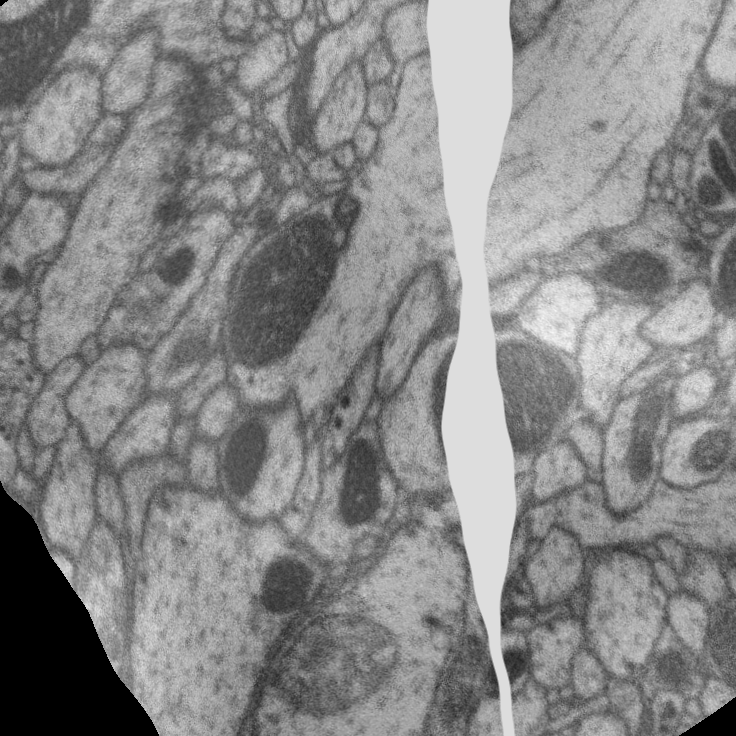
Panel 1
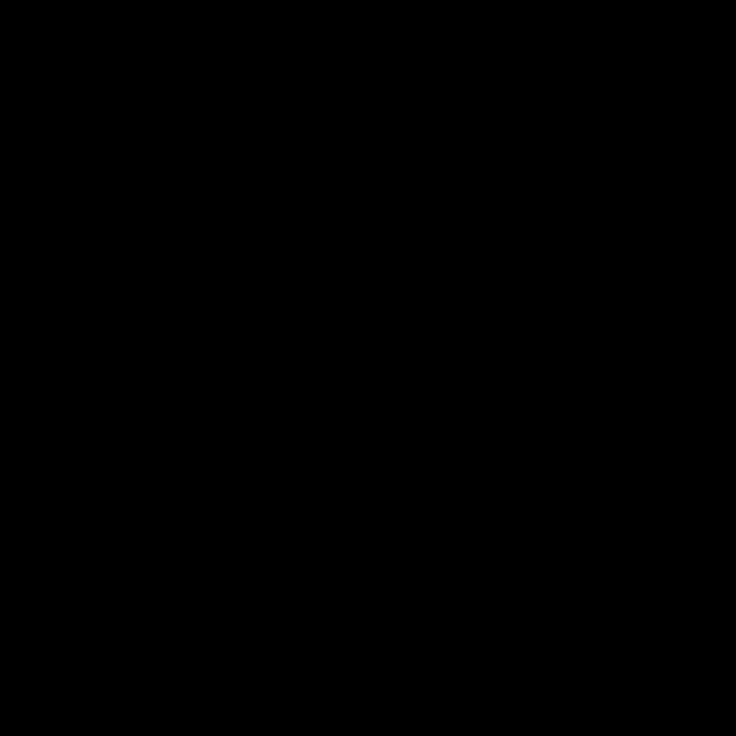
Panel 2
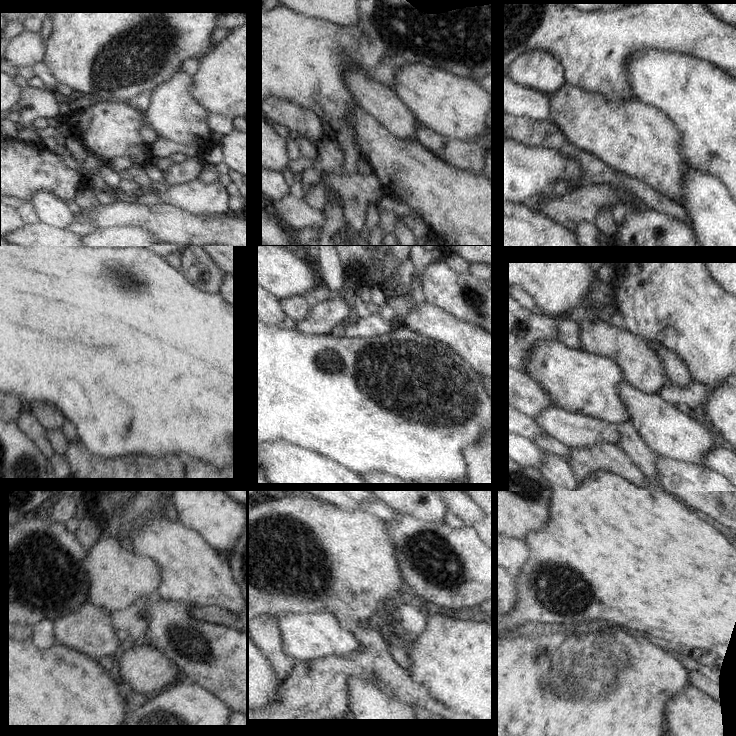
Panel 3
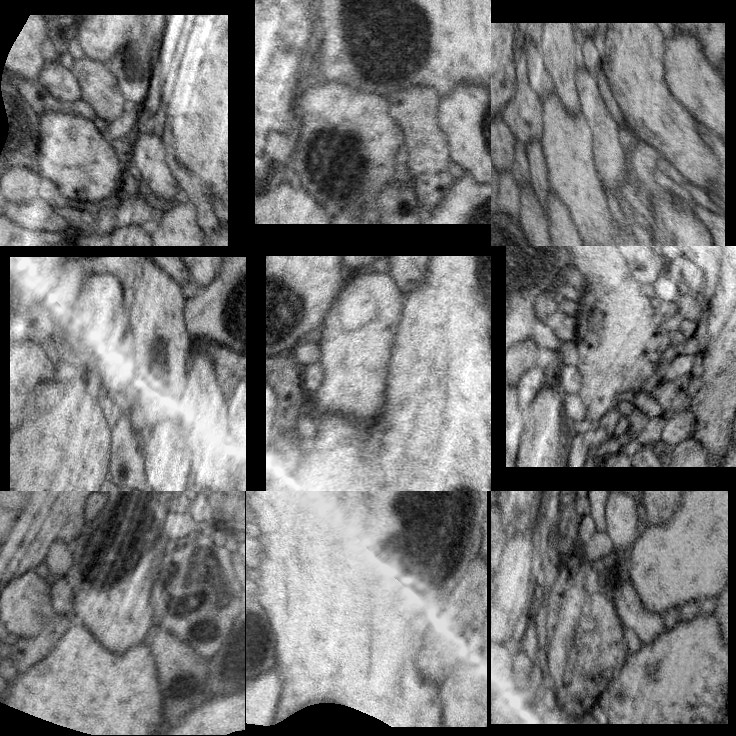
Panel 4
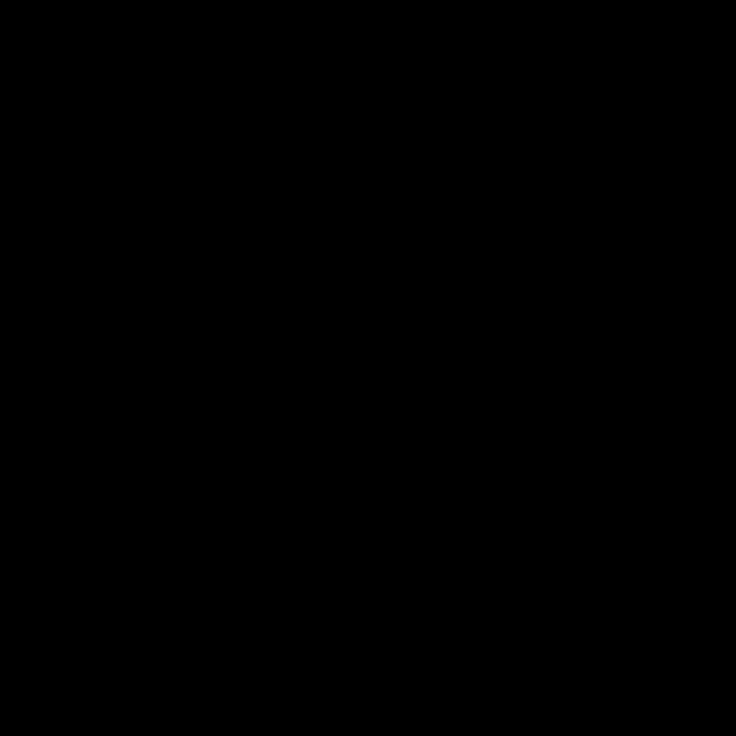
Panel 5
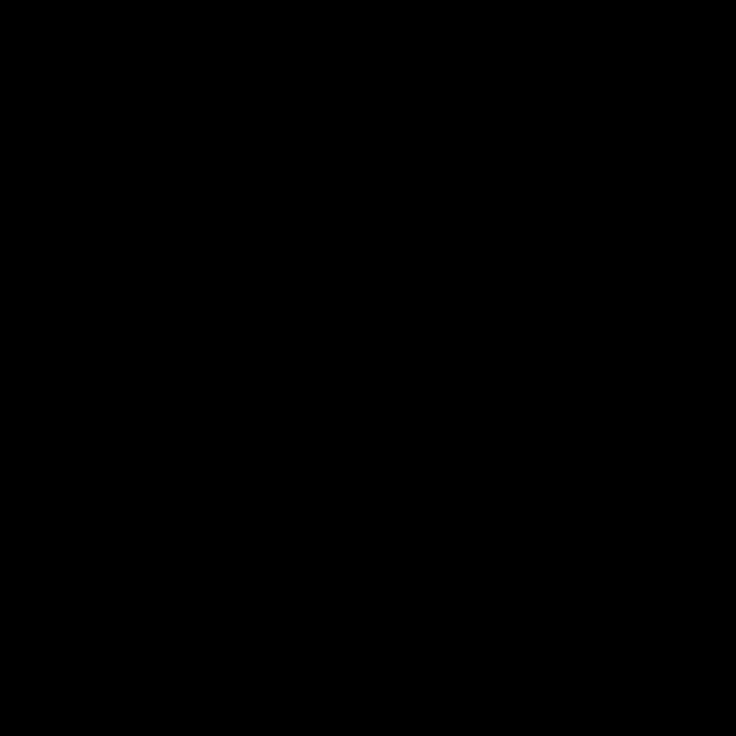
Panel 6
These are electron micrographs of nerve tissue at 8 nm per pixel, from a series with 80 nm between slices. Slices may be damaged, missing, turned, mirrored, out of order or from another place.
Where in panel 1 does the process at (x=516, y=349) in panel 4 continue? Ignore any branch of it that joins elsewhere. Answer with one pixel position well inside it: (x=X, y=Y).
(x=321, y=169)

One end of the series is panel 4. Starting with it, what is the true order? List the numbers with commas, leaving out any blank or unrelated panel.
4, 3, 1

